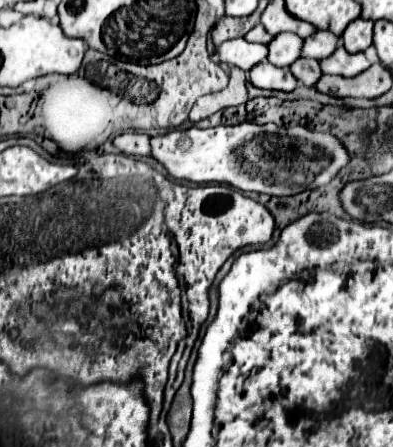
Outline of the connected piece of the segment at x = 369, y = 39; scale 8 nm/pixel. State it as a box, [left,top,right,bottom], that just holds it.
[341,17,373,53]

